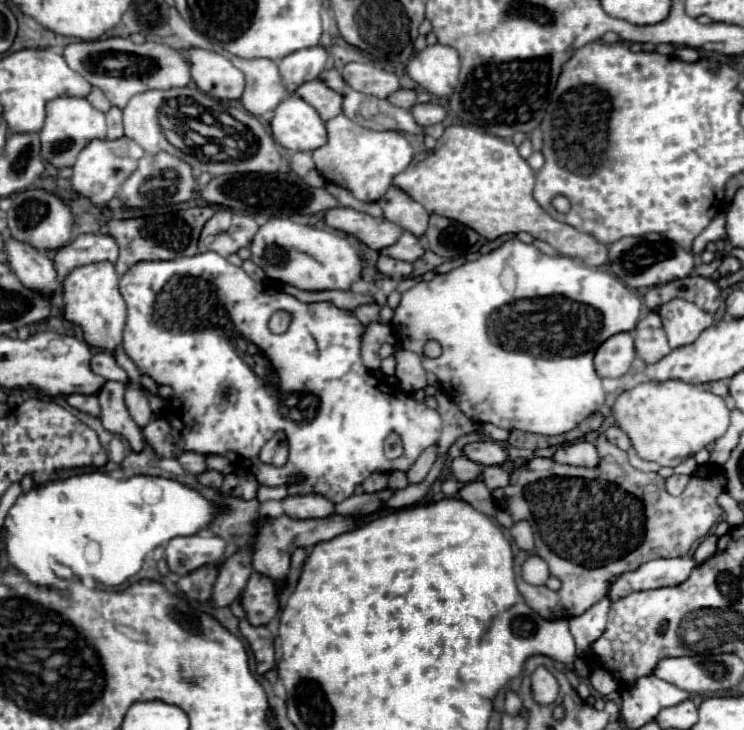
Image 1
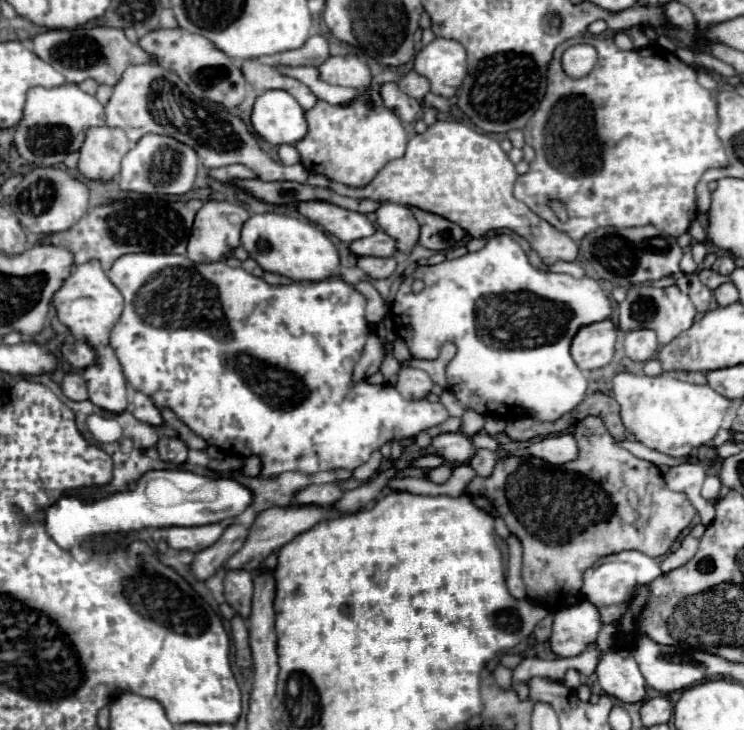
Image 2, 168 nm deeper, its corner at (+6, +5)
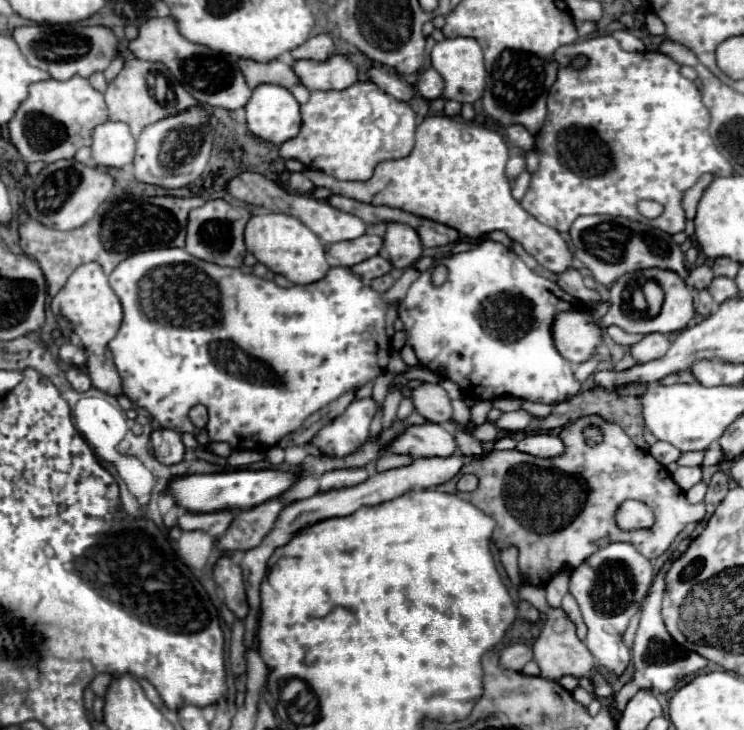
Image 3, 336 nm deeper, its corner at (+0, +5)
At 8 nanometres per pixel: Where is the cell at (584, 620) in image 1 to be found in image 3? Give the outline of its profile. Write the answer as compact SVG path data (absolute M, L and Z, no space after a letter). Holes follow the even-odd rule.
M549 609L547 611L547 621L543 625L543 631L539 635L539 639L533 645L533 653L535 653L535 661L539 661L539 669L541 675L553 681L559 681L563 675L575 675L575 677L591 677L593 685L595 685L595 693L599 697L607 697L611 693L609 683L605 681L605 677L597 671L595 661L585 645L585 641L581 641L577 637L577 627L575 623L567 617L567 613L563 609Z

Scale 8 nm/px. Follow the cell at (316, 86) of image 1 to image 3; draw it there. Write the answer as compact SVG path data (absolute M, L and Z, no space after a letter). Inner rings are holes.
M239 59L239 69L245 75L245 81L251 89L263 85L263 83L273 83L273 85L281 85L285 89L289 89L295 99L299 103L307 103L311 91L299 81L299 77L295 77L295 71L291 69L291 65L273 59L267 63L257 63L251 59Z

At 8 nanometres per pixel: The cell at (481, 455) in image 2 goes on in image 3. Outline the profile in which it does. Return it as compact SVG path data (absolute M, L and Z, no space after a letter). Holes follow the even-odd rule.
M459 433L457 435L457 445L459 445L459 451L467 457L481 457L483 455L483 445L481 441L477 441L475 437L471 437L469 433Z

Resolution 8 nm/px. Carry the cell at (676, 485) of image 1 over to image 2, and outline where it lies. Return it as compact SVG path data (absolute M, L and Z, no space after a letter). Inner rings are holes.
M683 463L683 465L675 465L669 469L669 473L665 475L667 487L673 491L681 491L685 493L691 503L695 505L695 509L701 515L703 523L709 523L713 519L713 503L705 501L701 497L701 485L705 481L705 469L697 463Z

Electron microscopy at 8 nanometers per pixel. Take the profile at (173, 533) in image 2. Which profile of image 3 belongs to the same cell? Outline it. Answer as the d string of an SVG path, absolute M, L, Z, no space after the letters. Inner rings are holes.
M219 511L219 513L183 513L177 521L177 525L183 531L203 531L211 535L213 539L219 539L231 525L233 513L231 511Z

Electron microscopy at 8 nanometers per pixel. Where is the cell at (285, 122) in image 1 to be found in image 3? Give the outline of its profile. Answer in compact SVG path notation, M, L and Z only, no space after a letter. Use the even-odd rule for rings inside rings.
M259 85L245 107L247 127L257 137L281 145L301 129L299 103L279 85Z

